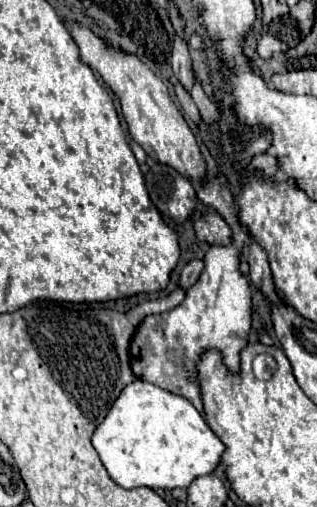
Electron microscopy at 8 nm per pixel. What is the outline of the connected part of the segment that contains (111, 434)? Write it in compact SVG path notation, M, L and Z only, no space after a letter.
M133 380L121 392L121 396L113 402L111 410L107 412L105 420L97 426L93 434L93 446L107 468L113 482L131 490L147 486L151 490L173 490L173 488L187 488L197 476L205 476L215 470L225 450L223 442L213 434L207 426L203 416L195 410L195 406L177 394L171 394L155 384Z

